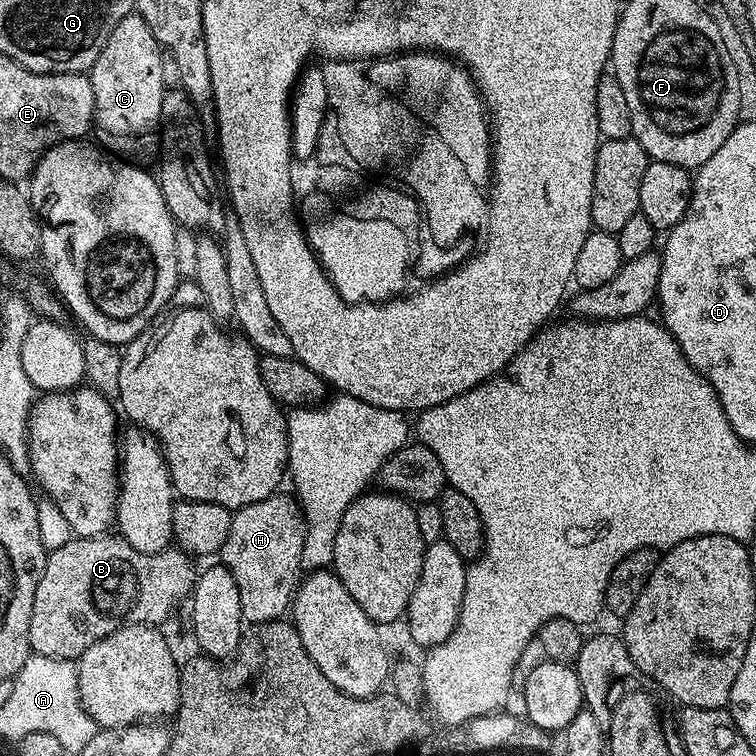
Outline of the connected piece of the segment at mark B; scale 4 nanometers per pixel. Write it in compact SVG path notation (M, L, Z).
M119 534L68 540L66 546L51 549L44 561L42 578L38 578L38 590L34 590L34 606L30 610L29 649L48 658L76 662L83 652L94 646L94 642L105 640L125 624L160 626L183 600L185 603L189 599L198 575L197 569L192 569L192 563L193 557L176 546L154 554L142 554Z

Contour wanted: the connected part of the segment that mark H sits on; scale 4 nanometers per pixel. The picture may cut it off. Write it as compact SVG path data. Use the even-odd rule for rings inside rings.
M277 494L275 496L267 496L262 498L262 502L250 502L250 506L242 506L235 509L232 512L232 521L230 522L230 534L226 534L226 542L221 546L218 556L222 561L224 567L230 570L230 574L234 576L234 582L238 584L238 598L242 598L242 614L245 621L249 625L255 626L257 624L265 624L271 620L281 619L289 611L292 603L292 594L296 591L298 583L298 573L301 571L299 559L302 556L302 548L304 542L305 521L304 515L301 512L299 503L291 495L283 496L283 494Z

